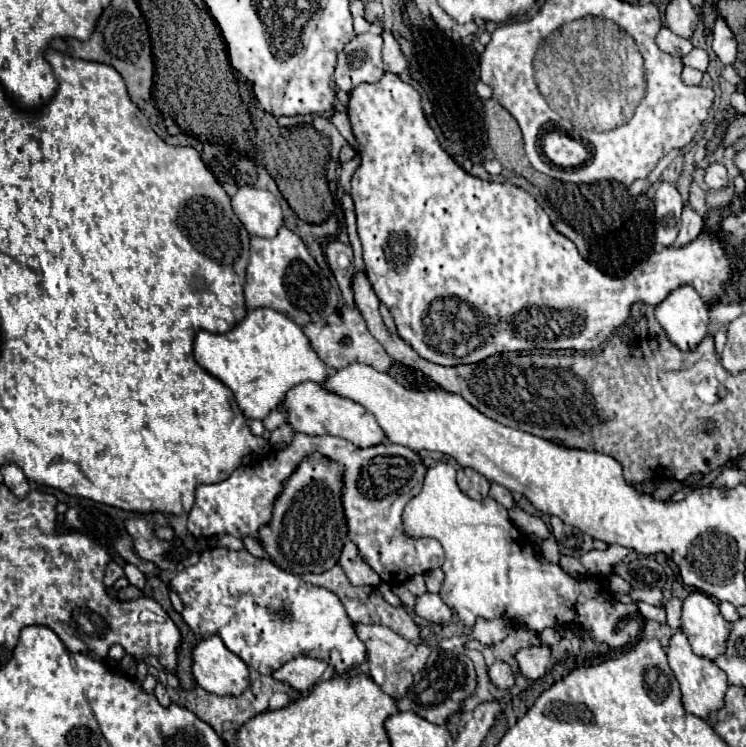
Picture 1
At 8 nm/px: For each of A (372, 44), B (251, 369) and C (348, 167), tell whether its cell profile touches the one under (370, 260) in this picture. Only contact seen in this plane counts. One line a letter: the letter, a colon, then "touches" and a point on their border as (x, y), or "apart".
A: touches (367, 82)
B: apart
C: touches (354, 171)

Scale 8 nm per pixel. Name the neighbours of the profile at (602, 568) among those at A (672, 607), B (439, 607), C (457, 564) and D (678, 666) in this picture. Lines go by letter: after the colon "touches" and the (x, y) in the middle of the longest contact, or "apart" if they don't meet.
A: apart
B: apart
C: touches (597, 575)
D: apart

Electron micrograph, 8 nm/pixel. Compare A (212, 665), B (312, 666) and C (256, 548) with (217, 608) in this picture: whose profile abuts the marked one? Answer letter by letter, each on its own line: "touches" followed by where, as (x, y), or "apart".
A: touches (227, 647)
B: touches (303, 655)
C: touches (255, 556)

